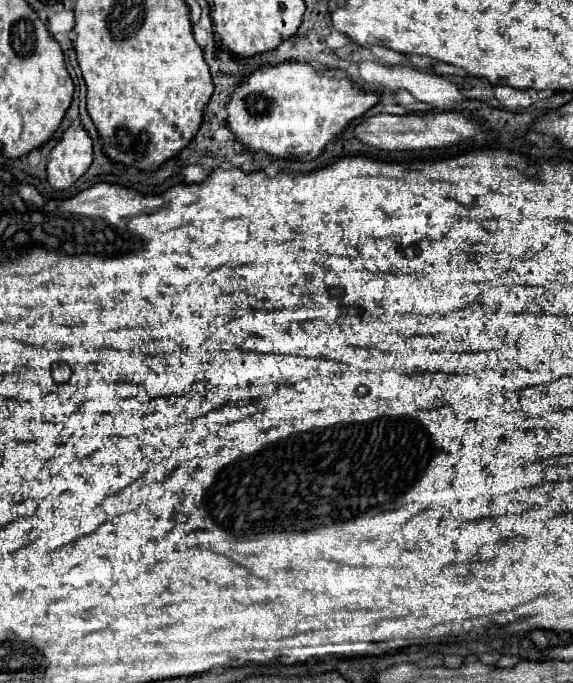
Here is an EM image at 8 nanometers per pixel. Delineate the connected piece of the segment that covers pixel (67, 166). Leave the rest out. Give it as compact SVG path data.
M70 126L48 160L48 184L56 190L70 188L92 164L92 140L82 126Z

